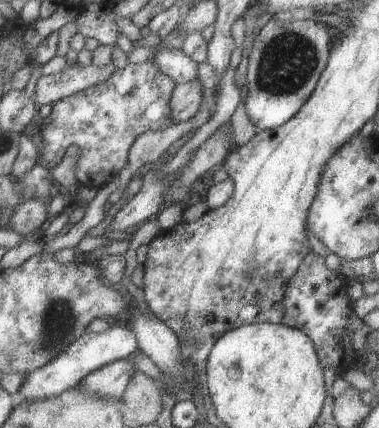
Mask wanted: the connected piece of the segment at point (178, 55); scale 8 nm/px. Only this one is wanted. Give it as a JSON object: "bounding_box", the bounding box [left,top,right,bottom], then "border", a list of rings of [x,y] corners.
{"bounding_box":[153,47,197,84],"border":[[[162,47],[154,56],[153,64],[165,75],[167,75],[174,84],[188,83],[197,81],[197,63],[193,62],[181,49],[172,49],[171,47]]]}

